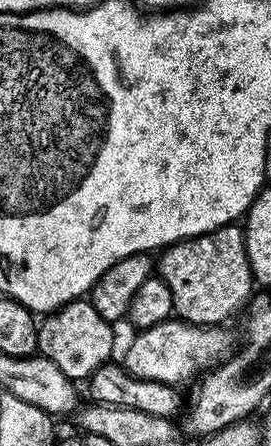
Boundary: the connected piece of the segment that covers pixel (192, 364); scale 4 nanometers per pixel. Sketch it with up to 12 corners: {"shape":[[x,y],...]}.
{"shape":[[170,319],[136,334],[123,364],[181,387],[234,352],[225,327]]}

